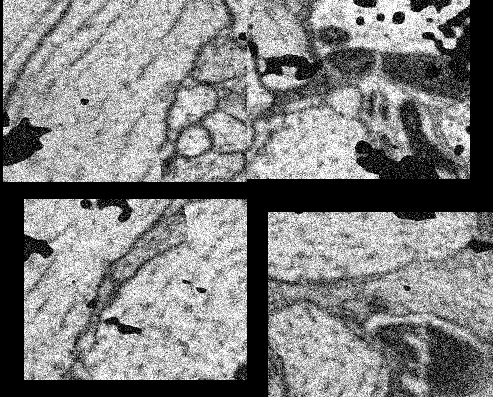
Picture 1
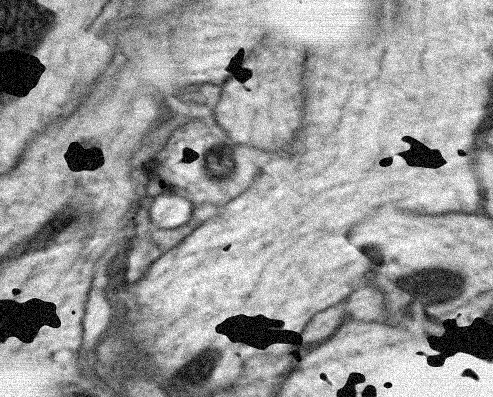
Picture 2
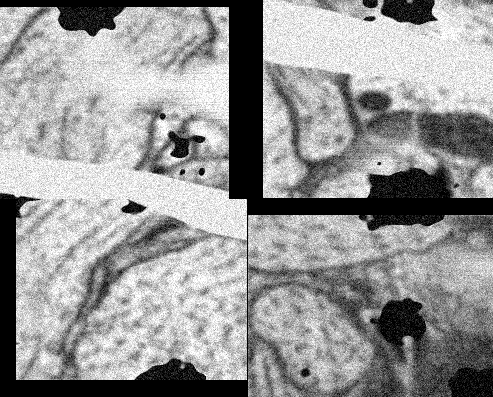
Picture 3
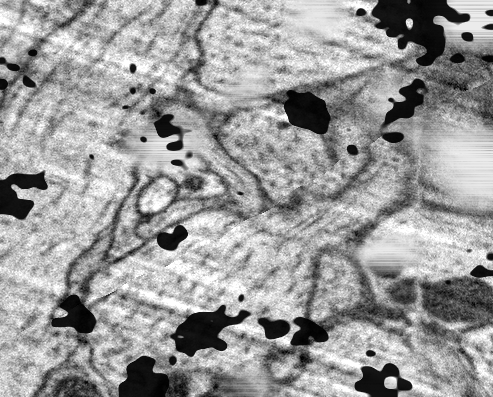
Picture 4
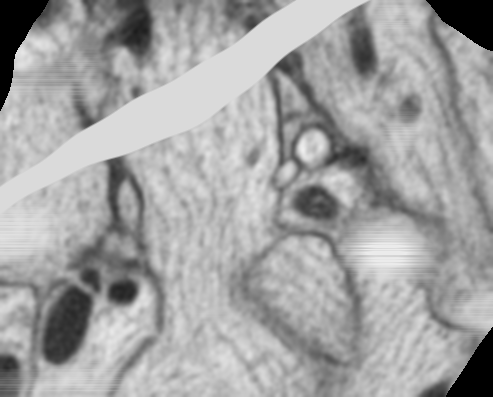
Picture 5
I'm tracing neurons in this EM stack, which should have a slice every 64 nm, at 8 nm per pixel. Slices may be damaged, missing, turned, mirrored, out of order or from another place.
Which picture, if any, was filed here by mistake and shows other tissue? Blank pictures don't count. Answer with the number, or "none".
none

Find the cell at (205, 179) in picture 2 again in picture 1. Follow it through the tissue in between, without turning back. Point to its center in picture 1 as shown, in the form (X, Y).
(228, 135)

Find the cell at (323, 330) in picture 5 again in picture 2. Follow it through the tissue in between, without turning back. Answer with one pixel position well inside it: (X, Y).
(260, 105)

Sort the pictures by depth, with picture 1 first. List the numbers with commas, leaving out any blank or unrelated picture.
1, 3, 4, 5, 2

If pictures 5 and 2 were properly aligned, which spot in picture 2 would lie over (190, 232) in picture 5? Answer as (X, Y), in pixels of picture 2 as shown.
(312, 259)

